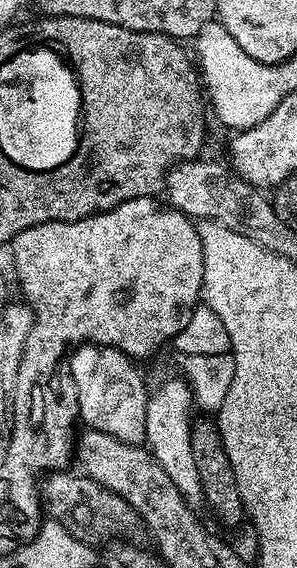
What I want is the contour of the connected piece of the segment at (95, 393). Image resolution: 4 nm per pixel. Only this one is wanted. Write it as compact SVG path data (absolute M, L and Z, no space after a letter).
M82 344L73 349L69 358L71 374L77 387L77 414L80 423L86 429L94 428L103 434L111 434L111 438L119 438L119 442L144 445L146 429L147 404L150 389L145 389L145 380L136 368L134 361L126 356L119 348L112 348L106 344Z

